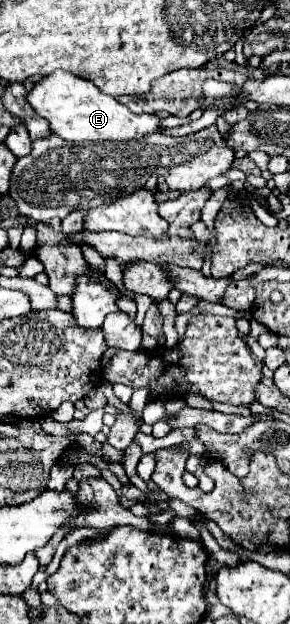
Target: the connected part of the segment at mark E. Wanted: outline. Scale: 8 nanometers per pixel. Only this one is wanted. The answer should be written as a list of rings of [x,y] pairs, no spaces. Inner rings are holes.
[[[55,70],[27,92],[31,108],[49,122],[51,132],[71,142],[97,142],[97,140],[131,140],[143,138],[161,126],[155,114],[135,114],[127,106],[119,104],[113,96],[103,94],[95,84],[73,76],[71,72]]]

